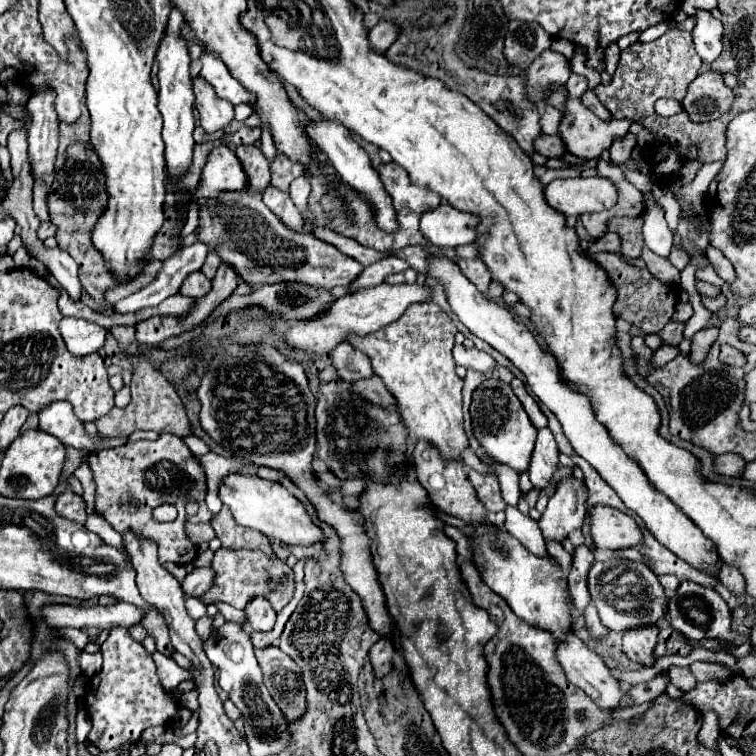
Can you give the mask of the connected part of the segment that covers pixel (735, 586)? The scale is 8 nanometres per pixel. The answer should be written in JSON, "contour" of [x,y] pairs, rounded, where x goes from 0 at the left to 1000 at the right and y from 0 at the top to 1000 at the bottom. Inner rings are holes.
{"contour":[[[955,747],[952,758],[950,758],[950,769],[952,769],[960,779],[966,779],[966,784],[971,784],[971,787],[984,787],[987,784],[984,763],[981,763],[979,755],[974,755],[971,750]]]}

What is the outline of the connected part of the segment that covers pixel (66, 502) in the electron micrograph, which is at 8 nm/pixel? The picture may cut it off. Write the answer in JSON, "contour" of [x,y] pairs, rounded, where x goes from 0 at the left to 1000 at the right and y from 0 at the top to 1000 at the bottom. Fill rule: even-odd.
{"contour":[[[87,649],[74,660],[74,679],[90,689],[108,692],[108,694],[114,692],[114,684],[116,684],[111,660],[98,649]]]}

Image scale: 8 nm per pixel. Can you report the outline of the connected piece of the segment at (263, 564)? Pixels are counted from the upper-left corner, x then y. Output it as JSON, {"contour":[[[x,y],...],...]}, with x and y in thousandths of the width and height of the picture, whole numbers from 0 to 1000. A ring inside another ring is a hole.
{"contour":[[[291,724],[283,731],[278,750],[283,755],[283,774],[270,787],[265,787],[265,795],[272,800],[296,795],[312,806],[323,806],[325,798],[336,792],[336,787],[349,787],[352,792],[357,792],[362,808],[370,808],[384,795],[386,782],[389,782],[386,753],[370,739],[352,737],[347,729],[302,729]],[[336,771],[341,774],[336,776]]]}

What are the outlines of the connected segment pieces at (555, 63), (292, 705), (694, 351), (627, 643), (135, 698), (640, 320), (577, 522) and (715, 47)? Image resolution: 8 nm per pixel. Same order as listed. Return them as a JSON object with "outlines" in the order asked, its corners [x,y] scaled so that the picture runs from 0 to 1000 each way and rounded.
{"outlines":[[[[722,65],[698,89],[698,112],[704,112],[704,120],[698,120],[698,128],[704,134],[720,131],[730,112],[741,112],[751,107],[754,94],[757,94],[754,78],[749,78],[743,70]]],[[[362,853],[336,858],[336,866],[347,885],[349,906],[357,911],[360,925],[381,948],[381,956],[386,956],[402,943],[405,935],[405,914],[397,882]]],[[[950,433],[933,434],[923,438],[918,446],[915,446],[913,475],[915,480],[927,480],[942,454],[944,454],[950,446]]],[[[868,827],[831,832],[831,835],[825,835],[825,864],[836,874],[844,874],[844,877],[860,882],[865,877],[862,861],[865,861],[868,848],[870,848],[870,829]]],[[[146,832],[143,845],[132,856],[132,864],[138,869],[135,888],[119,896],[111,922],[111,933],[122,954],[122,967],[116,970],[116,978],[132,993],[180,985],[188,980],[188,970],[196,962],[222,962],[230,956],[238,930],[230,917],[220,914],[212,906],[201,866],[193,864],[193,858],[172,843],[169,832]]],[[[802,332],[788,335],[786,345],[802,356],[804,366],[810,369],[810,374],[817,385],[817,396],[815,396],[815,403],[812,403],[815,419],[833,425],[836,430],[847,433],[852,440],[876,438],[876,433],[889,422],[889,417],[894,411],[897,380],[870,372],[857,356],[844,356],[844,353],[828,348],[820,335],[802,335]]],[[[751,631],[738,636],[733,657],[712,694],[722,716],[746,716],[757,702],[770,700],[775,687],[775,644],[767,634]]],[[[923,12],[918,22],[921,33],[915,49],[921,57],[921,67],[931,83],[942,83],[955,67],[955,30],[944,25],[937,12]]]]}

